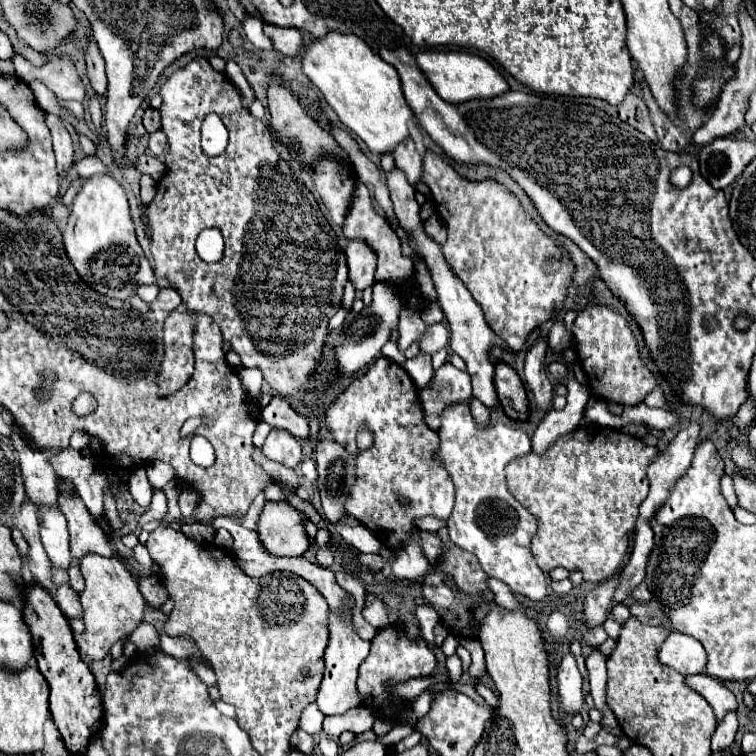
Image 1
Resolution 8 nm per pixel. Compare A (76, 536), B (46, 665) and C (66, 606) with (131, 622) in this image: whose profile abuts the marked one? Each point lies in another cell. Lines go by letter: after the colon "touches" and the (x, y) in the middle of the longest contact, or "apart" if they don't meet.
A: touches (95, 553)
B: touches (78, 650)
C: touches (81, 606)

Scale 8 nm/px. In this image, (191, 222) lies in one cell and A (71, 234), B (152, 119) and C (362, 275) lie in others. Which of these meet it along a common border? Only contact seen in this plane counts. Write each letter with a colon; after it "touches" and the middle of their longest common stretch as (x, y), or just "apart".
A: touches (154, 274)
B: touches (160, 117)
C: touches (346, 265)

